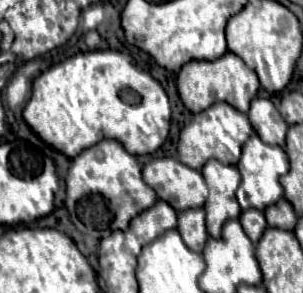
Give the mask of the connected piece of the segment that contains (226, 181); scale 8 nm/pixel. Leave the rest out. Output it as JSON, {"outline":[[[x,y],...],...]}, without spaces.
{"outline":[[[208,160],[204,166],[206,166],[206,186],[210,190],[210,196],[204,204],[206,228],[212,238],[220,238],[224,222],[240,216],[240,204],[236,200],[240,172],[236,166],[224,166],[218,160]]]}

